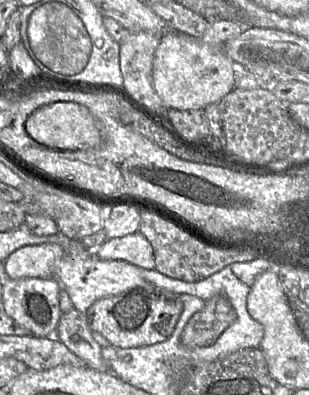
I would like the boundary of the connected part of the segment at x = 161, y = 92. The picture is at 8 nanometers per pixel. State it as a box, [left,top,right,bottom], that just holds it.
[152,19,250,110]

